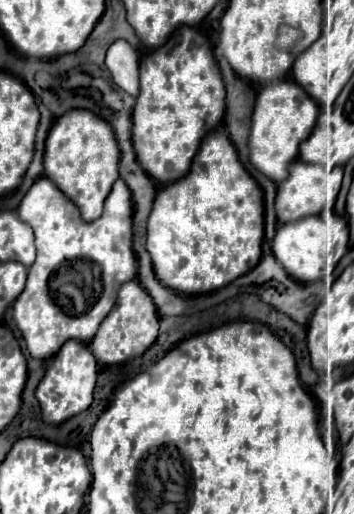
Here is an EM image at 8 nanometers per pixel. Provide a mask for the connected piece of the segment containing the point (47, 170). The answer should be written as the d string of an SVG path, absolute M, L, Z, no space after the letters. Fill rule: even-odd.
M74 109L74 113L66 113L54 121L44 153L44 175L80 209L84 221L94 221L102 215L102 205L112 191L118 175L118 143L114 131L106 121L94 117L90 111Z

